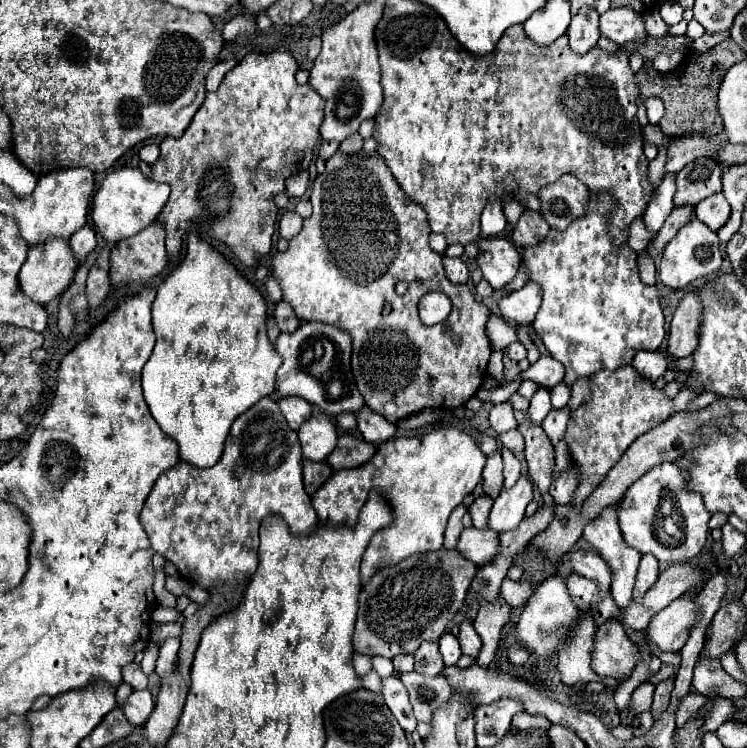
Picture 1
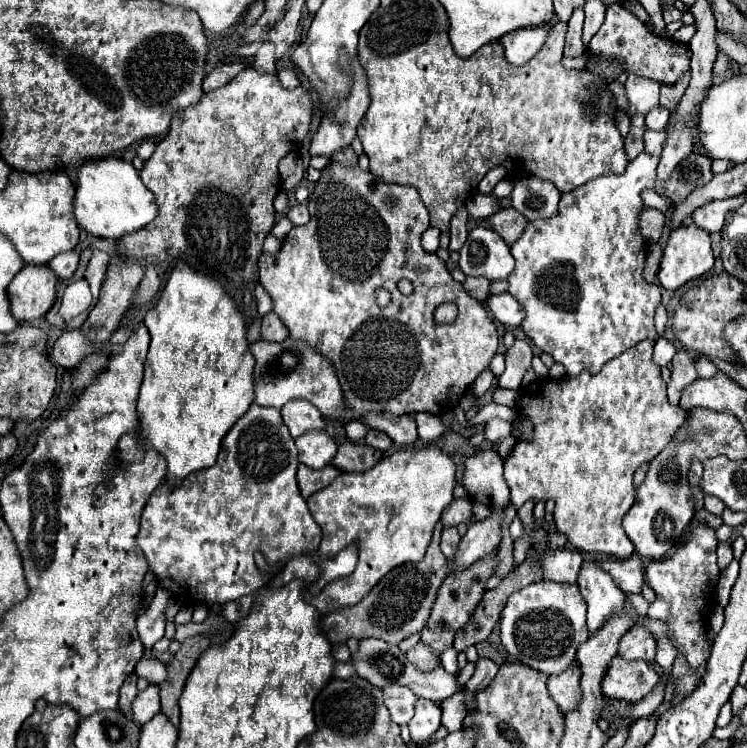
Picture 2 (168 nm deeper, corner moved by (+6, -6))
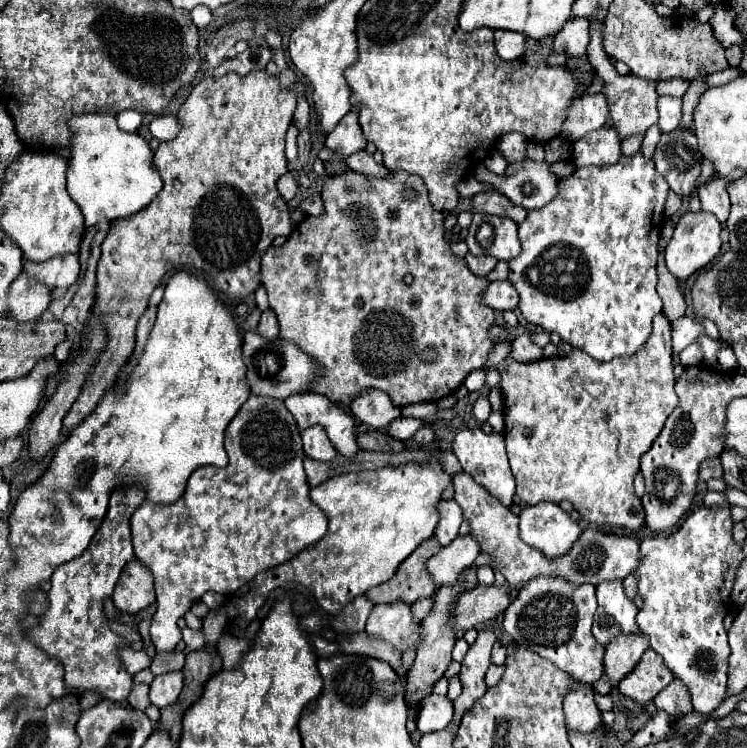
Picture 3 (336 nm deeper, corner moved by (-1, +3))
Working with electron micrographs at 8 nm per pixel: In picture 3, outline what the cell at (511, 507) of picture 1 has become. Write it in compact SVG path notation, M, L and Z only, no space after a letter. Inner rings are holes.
M459 535L451 541L451 545L441 547L441 551L427 561L427 569L433 575L437 587L453 585L459 579L461 571L473 565L479 553L479 541L473 535Z

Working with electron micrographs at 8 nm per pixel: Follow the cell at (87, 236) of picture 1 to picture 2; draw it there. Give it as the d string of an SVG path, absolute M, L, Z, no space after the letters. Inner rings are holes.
M74 250L62 252L62 254L54 256L54 258L48 262L48 268L56 274L58 280L68 280L68 278L72 278L76 266L78 266L78 252L74 252Z

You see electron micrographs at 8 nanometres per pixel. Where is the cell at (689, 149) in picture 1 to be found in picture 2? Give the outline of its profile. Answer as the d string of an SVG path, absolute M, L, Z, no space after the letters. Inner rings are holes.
M642 152L628 162L624 174L598 176L562 194L558 214L554 218L528 222L522 238L512 244L516 268L508 276L508 292L526 310L522 330L540 350L550 352L556 362L566 366L566 376L578 376L584 370L598 374L606 362L644 338L658 340L654 310L660 304L660 286L648 284L642 278L648 246L638 226L638 216L644 210L640 194L646 188L654 188L656 166L658 158Z

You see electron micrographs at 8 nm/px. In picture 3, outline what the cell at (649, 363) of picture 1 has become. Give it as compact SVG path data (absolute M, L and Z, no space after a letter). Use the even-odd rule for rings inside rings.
M689 317L671 321L671 331L673 331L673 355L679 355L687 345L691 345L699 335L705 333L703 325Z

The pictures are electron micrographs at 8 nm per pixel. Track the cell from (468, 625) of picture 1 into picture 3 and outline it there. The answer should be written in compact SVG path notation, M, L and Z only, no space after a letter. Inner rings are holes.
M479 631L475 643L469 647L463 663L461 663L461 685L463 685L463 693L459 695L459 699L453 701L455 705L455 721L461 721L463 713L467 709L471 709L473 701L477 697L481 697L481 693L485 693L485 673L491 665L491 647L497 641L493 631Z

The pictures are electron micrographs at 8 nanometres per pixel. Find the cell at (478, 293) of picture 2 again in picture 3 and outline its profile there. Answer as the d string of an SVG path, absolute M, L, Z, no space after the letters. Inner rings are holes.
M471 253L465 255L465 261L467 261L471 273L475 273L477 277L487 277L493 271L493 267L497 265L495 257L473 257Z

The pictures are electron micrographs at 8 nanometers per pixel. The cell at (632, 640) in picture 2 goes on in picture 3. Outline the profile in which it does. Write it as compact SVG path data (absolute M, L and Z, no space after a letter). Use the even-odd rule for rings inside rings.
M621 633L615 637L605 649L605 673L613 685L619 683L623 675L627 675L641 659L641 655L649 649L649 637L645 633Z

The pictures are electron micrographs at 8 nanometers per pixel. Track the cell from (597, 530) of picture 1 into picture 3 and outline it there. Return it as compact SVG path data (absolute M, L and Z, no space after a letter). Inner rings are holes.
M663 313L653 319L649 339L633 355L603 363L581 349L573 349L567 357L511 363L509 369L501 373L501 389L507 399L505 447L511 471L517 479L517 497L527 505L537 505L539 501L569 501L585 521L605 525L611 531L637 533L645 523L645 511L633 491L633 479L639 471L641 455L651 449L667 417L679 405L673 387L671 327Z

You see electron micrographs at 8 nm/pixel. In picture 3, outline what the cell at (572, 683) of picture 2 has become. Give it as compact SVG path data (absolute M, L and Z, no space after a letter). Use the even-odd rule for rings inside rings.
M581 681L577 683L579 685L573 685L563 699L567 729L593 731L601 723L601 713L593 699L593 687Z

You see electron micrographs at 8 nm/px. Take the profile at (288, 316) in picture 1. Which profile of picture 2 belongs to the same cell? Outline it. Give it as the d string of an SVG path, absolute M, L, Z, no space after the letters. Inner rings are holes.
M268 312L266 316L262 316L262 340L284 342L286 338L288 338L288 330L274 312Z

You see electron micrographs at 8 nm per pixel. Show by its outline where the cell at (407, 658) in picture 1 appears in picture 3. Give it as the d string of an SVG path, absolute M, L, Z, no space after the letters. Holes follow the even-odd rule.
M431 597L431 599L421 599L421 601L415 601L415 603L411 605L413 619L415 619L415 621L423 621L423 619L425 619L425 615L429 613L431 605L433 605L433 597Z

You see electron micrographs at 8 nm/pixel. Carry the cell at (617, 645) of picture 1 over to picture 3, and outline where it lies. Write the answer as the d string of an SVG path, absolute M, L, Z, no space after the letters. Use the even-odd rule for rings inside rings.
M647 649L637 667L619 681L617 689L623 695L631 697L635 703L645 705L661 689L665 689L671 683L671 679L673 673L669 671L669 667L665 667L665 663L661 663L661 655L653 649Z

